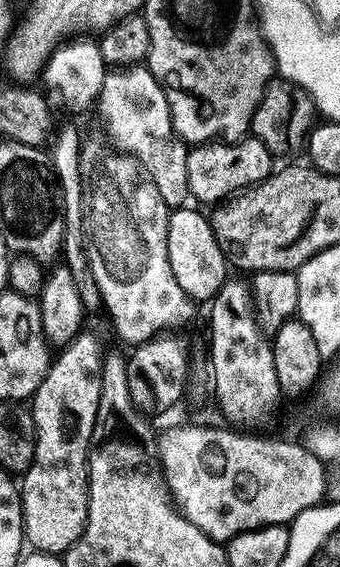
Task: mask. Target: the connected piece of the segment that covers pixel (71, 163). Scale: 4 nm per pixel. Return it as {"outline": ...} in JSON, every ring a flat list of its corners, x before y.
{"outline":[[65,126,56,133,51,147,50,159,59,181,60,194,63,197,63,260,69,270,73,272,73,280,77,284,77,292,83,301,84,311,99,310,103,304,103,297,97,288,97,280,91,271,91,265,86,254,86,238,83,222,83,185,80,180,80,148,81,134,73,126]]}

